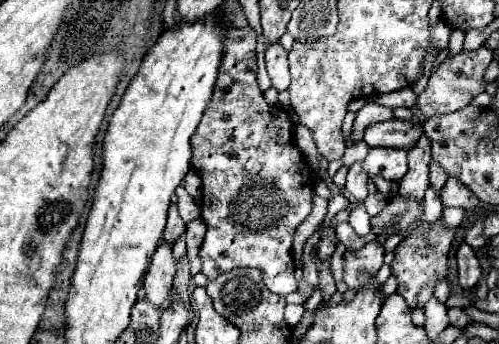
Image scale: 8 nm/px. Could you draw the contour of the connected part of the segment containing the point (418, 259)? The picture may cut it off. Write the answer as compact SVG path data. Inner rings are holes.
M442 222L424 224L416 228L396 248L396 258L392 262L392 274L398 278L398 294L408 302L410 308L424 308L428 298L434 292L438 280L448 274L448 252L454 240L454 230L444 228Z

